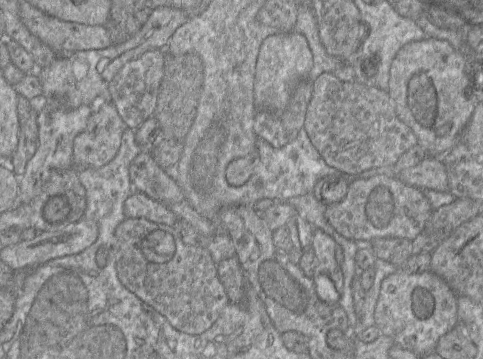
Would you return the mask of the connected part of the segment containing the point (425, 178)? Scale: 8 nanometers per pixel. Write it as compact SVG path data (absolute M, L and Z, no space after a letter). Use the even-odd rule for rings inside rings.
M427 156L418 165L391 176L421 190L449 191L448 176L441 157Z

